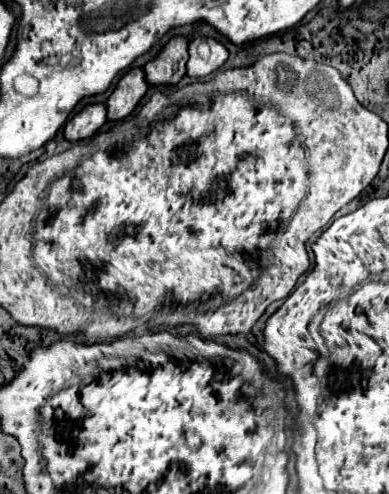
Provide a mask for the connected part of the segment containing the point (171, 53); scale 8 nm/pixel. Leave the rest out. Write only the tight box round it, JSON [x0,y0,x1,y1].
[145,38,187,86]

